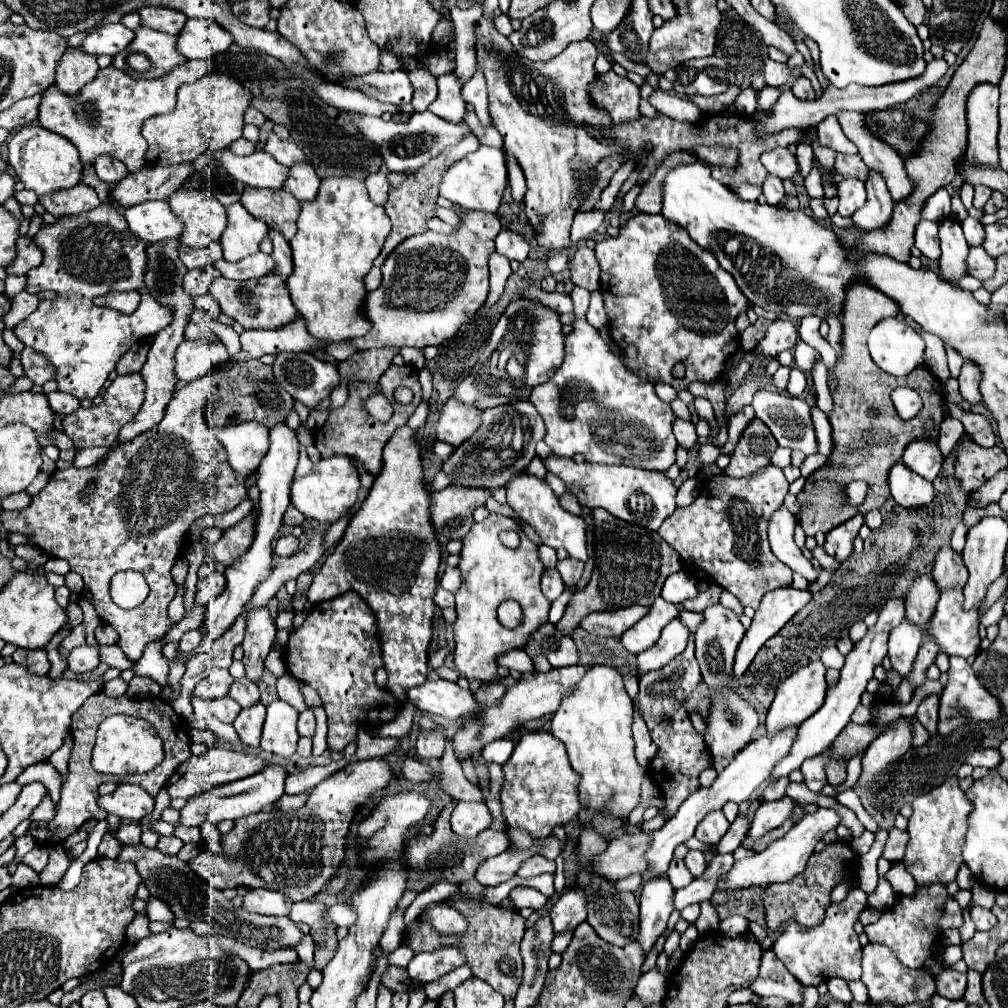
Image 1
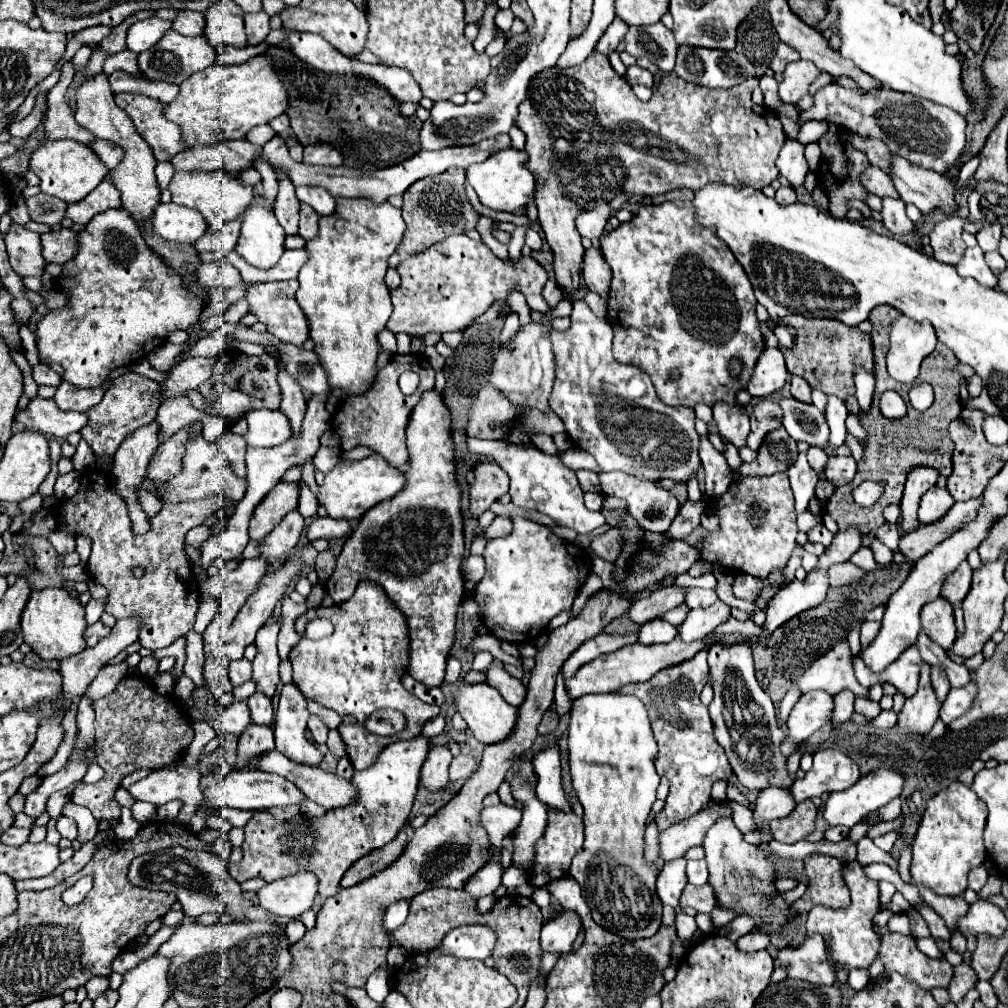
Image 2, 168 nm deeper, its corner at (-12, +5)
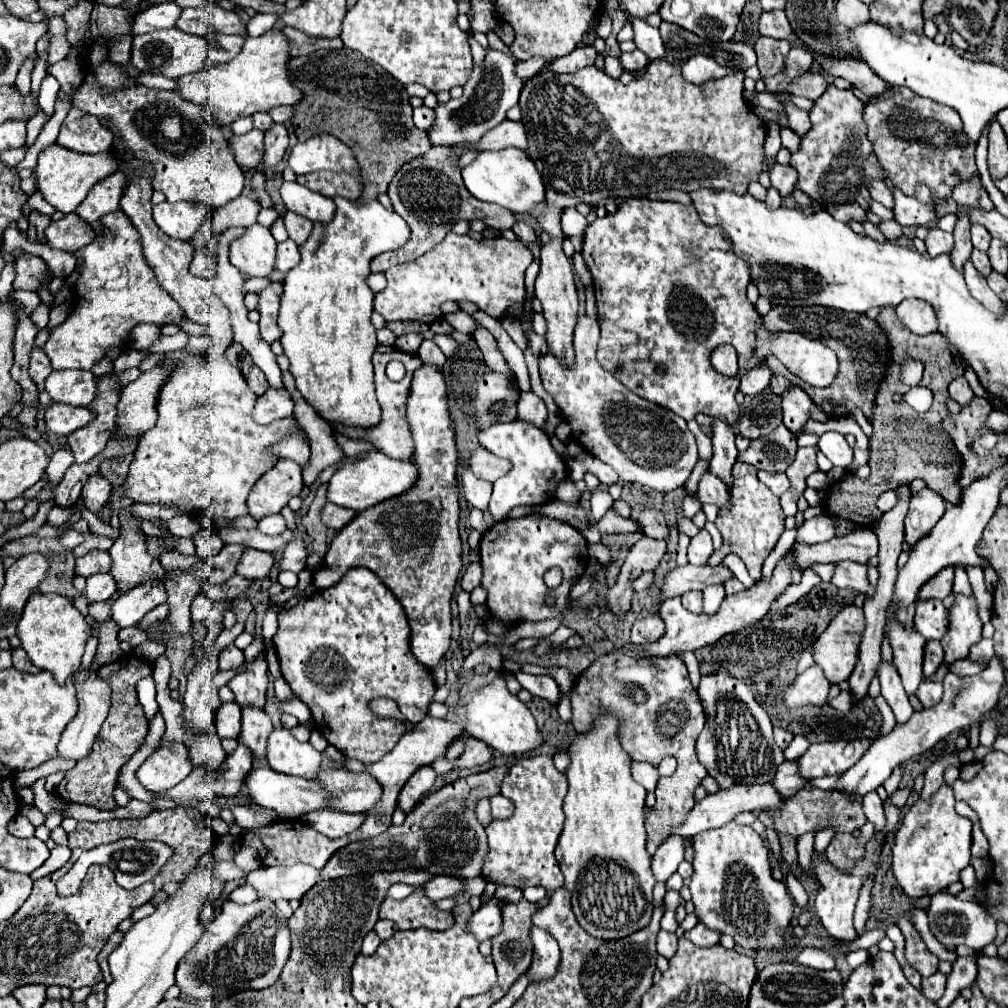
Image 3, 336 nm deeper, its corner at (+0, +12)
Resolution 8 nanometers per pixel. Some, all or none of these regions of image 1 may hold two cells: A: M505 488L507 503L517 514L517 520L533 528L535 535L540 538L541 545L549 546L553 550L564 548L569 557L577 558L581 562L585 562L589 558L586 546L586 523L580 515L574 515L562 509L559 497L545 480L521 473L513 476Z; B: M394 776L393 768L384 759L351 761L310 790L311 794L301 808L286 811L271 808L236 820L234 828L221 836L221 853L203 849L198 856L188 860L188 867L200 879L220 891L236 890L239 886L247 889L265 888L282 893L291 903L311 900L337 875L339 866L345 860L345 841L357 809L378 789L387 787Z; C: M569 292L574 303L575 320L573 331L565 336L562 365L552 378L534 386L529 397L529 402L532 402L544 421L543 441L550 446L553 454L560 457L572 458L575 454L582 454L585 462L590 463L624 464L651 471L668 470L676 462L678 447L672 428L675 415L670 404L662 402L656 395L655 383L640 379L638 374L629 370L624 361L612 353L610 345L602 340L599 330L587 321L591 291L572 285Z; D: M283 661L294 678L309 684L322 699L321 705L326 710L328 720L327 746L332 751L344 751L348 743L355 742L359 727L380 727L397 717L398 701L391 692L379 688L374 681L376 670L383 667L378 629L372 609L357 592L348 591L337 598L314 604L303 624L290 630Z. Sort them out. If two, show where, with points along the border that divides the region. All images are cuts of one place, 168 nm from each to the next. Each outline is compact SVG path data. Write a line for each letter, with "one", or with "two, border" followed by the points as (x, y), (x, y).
A: one
B: one
C: one
D: one

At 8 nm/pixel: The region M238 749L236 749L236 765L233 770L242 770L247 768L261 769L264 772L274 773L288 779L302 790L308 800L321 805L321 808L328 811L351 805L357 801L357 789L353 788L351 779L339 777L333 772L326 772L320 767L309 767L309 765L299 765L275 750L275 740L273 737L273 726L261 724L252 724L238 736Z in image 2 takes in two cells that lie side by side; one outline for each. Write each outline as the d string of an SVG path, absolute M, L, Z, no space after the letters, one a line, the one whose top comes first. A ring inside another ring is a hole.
M252 724L238 736L238 749L236 749L236 765L233 770L251 768L257 758L263 757L264 753L275 750L273 726Z
M277 750L264 753L263 757L259 757L256 762L253 762L252 767L261 769L264 772L280 775L292 781L298 789L302 790L304 796L308 797L308 800L318 803L318 805L321 805L321 808L326 811L345 807L351 805L353 801L357 801L357 789L353 788L351 779L339 777L339 775L335 775L333 772L328 773L320 767L309 767L309 765L293 763L292 760L284 756L283 753L279 753Z

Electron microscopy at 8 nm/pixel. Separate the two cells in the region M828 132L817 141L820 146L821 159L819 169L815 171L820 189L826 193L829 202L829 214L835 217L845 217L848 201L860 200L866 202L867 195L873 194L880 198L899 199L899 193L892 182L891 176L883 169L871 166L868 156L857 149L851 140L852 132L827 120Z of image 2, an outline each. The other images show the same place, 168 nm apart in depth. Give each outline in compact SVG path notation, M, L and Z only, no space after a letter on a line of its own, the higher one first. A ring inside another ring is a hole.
M827 120L828 132L817 141L820 146L821 159L819 169L815 171L820 189L826 193L829 202L829 214L835 217L845 217L848 210L848 201L860 200L866 202L869 191L861 184L860 177L868 166L871 166L868 156L857 149L851 140L852 132Z
M868 166L860 177L861 184L869 191L869 194L880 198L899 199L899 193L892 182L891 176L884 173L883 169L876 166Z

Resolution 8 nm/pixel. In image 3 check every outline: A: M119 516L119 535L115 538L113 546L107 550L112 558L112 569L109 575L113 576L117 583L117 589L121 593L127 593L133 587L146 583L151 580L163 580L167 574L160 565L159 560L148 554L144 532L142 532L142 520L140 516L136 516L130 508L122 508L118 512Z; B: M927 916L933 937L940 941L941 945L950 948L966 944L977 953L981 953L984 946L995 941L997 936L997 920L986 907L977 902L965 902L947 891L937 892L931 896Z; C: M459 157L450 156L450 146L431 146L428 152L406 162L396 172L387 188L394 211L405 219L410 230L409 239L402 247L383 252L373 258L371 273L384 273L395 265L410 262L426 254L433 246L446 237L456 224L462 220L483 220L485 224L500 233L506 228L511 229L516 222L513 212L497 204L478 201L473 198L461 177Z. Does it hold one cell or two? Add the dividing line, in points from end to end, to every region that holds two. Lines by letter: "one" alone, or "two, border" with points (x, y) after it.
A: one
B: one
C: one

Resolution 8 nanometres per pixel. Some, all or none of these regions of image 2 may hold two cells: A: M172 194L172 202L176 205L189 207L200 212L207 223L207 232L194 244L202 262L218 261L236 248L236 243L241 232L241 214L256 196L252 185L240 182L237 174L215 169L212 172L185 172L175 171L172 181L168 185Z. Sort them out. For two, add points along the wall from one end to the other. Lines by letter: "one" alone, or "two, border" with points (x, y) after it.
A: two, border (240, 216), (238, 215), (234, 219), (228, 220), (218, 230), (207, 231)

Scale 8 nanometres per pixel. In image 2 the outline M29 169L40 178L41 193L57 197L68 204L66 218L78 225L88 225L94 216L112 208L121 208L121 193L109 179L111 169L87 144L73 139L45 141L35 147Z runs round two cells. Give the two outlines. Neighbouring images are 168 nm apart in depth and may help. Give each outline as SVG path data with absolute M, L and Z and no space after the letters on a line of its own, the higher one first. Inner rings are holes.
M73 139L45 141L35 147L29 169L40 178L41 193L57 197L67 204L85 199L104 179L109 178L111 171L87 144L77 143Z
M106 178L85 199L68 204L65 217L78 225L86 226L94 216L112 208L121 208L121 193Z

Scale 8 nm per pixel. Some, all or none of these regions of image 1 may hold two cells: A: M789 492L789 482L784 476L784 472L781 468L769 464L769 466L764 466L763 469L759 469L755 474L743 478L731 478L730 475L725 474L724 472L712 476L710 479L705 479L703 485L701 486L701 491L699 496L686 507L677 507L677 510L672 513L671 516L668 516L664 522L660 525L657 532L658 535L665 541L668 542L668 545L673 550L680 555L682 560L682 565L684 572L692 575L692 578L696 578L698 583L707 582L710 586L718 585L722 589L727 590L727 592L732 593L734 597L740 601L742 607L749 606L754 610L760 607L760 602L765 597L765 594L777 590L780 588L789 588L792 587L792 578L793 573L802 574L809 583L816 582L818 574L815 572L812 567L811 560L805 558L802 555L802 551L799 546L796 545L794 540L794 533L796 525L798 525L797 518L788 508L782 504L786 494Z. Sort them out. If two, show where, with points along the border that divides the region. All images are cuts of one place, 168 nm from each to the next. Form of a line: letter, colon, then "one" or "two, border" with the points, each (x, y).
A: two, border (781, 503), (769, 517), (766, 530), (771, 551), (789, 567), (792, 573)

